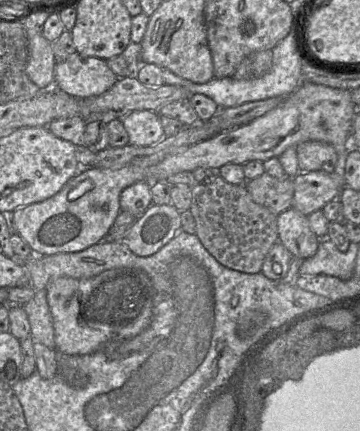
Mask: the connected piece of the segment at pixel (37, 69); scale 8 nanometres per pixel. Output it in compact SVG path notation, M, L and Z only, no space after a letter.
M42 33L28 37L26 74L40 89L49 89L55 81L55 57L50 43Z

